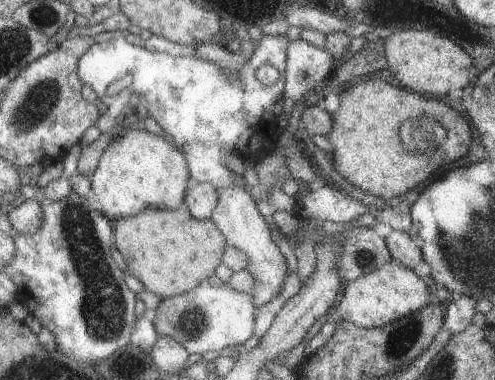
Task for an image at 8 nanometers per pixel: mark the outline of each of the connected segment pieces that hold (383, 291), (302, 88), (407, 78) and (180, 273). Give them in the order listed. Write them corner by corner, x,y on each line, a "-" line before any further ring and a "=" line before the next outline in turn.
391,260
362,274
344,288
342,300
328,310
323,320
348,321
361,328
377,328
417,312
429,304
428,284
414,270
=
292,40
286,50
285,88
283,96
298,104
312,88
324,85
337,63
323,50
304,40
=
396,30
384,40
387,67
400,87
426,96
444,96
470,84
472,58
452,40
428,30
=
183,203
178,209
154,209
149,207
137,216
114,221
113,235
115,247
124,256
127,274
137,278
143,288
162,299
185,294
215,276
216,268
227,248
222,232
216,228
213,220
194,219

